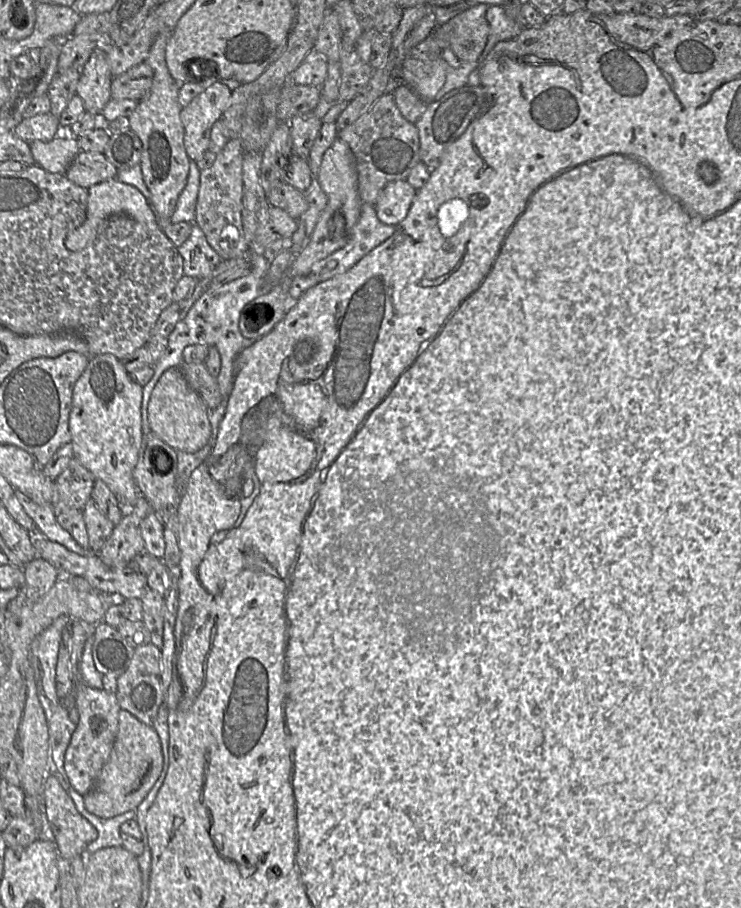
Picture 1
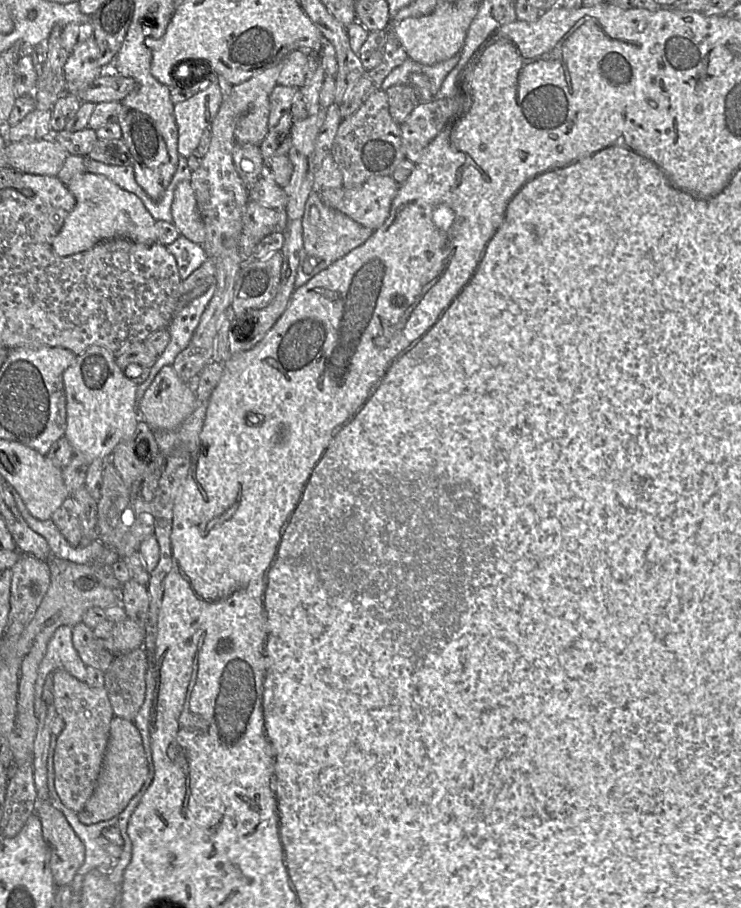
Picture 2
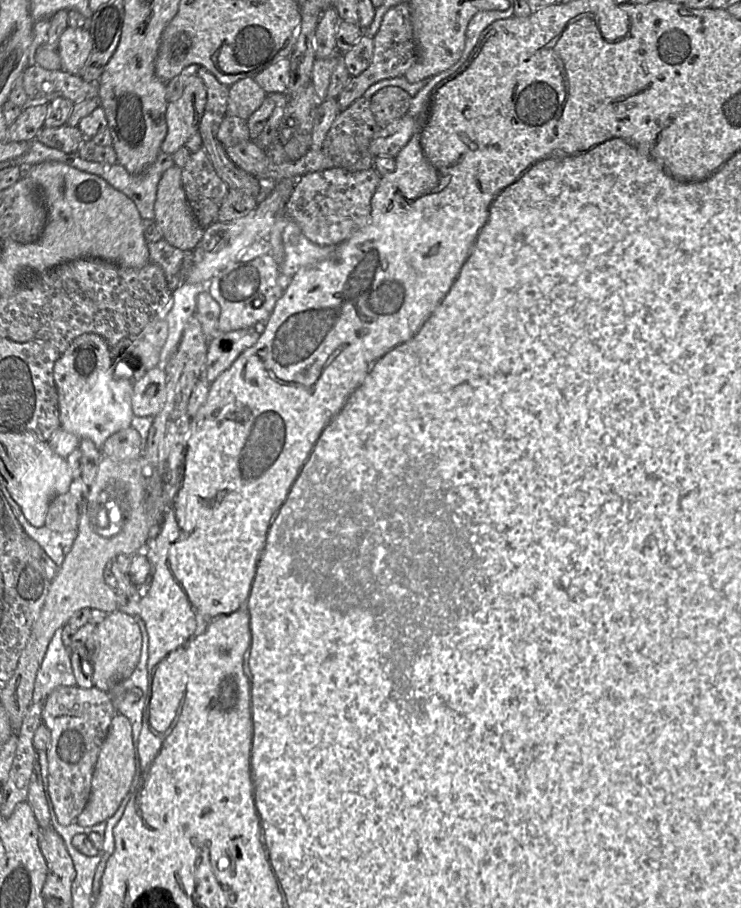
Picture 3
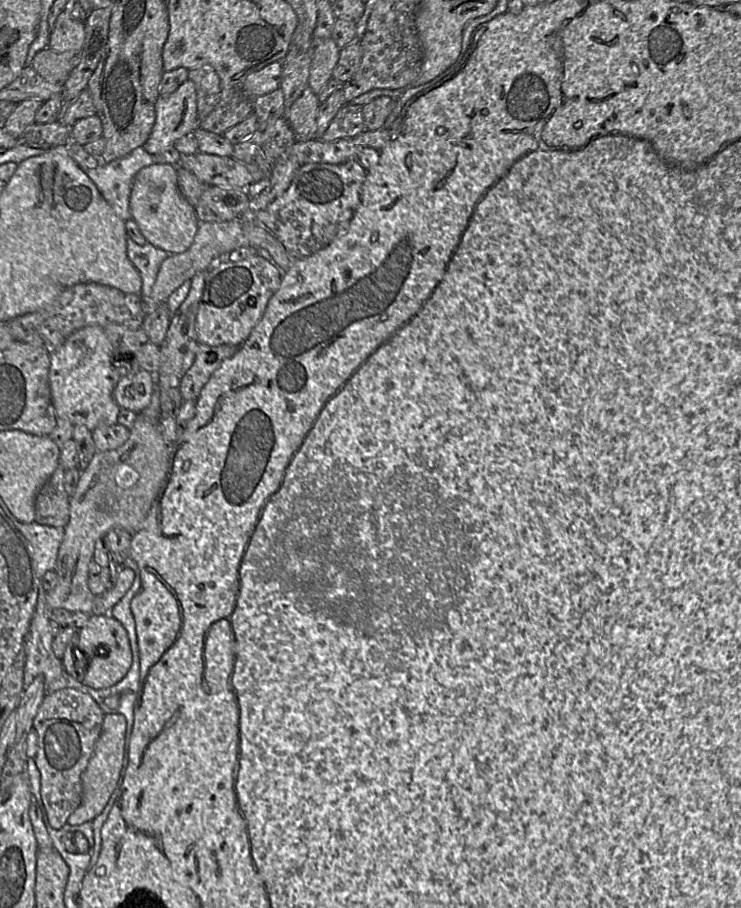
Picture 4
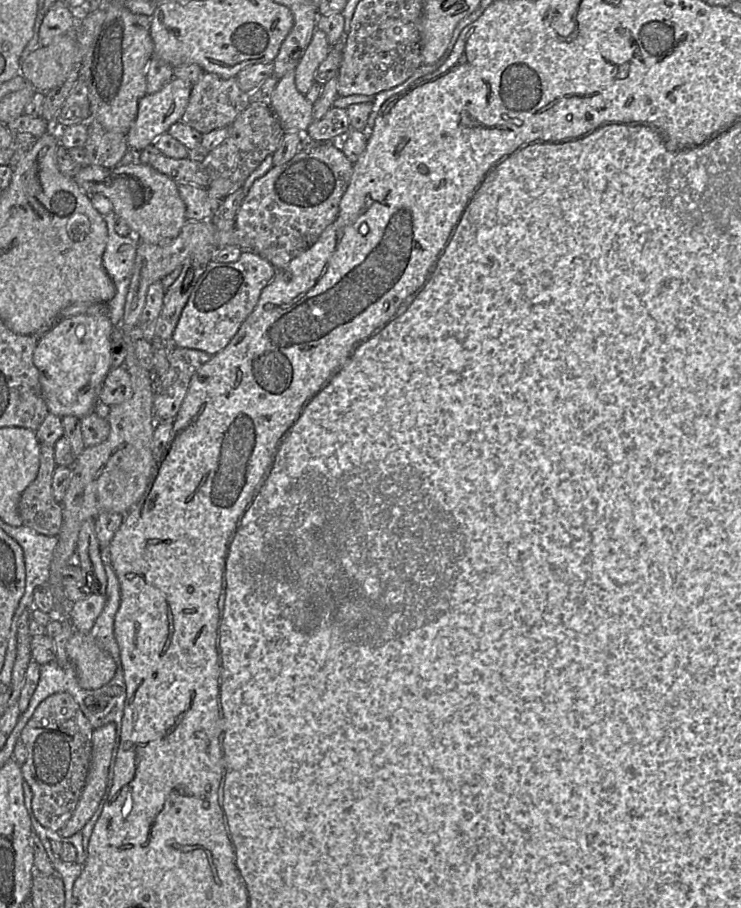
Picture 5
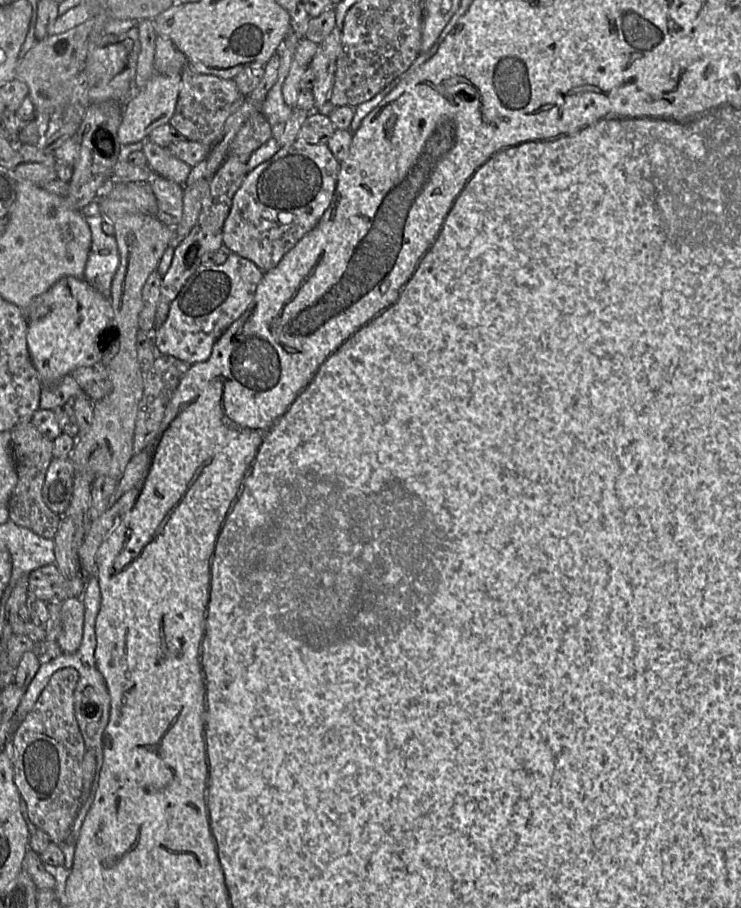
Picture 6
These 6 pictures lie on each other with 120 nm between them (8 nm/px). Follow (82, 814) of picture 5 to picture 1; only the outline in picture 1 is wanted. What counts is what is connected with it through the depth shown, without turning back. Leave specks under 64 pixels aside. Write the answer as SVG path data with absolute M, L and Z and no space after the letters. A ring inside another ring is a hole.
M120 710L113 748L94 788L84 796L85 808L91 814L104 819L135 810L163 774L166 774L165 760L160 737L155 729L138 720L130 712Z

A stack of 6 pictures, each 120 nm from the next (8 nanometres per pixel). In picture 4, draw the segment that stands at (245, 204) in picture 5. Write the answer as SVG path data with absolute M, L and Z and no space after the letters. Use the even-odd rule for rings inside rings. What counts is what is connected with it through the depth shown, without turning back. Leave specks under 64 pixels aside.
M356 160L339 164L308 163L300 165L290 186L268 207L258 213L257 223L269 230L283 244L292 260L309 256L328 245L348 226L357 211L367 170Z

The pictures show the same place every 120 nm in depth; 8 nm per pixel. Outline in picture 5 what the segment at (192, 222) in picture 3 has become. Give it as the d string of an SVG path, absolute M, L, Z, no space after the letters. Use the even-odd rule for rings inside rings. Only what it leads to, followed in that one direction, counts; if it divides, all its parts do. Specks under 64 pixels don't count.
M133 163L114 168L88 165L73 178L89 195L102 194L107 197L113 205L113 212L128 224L141 241L167 244L179 235L188 221L186 207L178 191L179 185L149 164Z

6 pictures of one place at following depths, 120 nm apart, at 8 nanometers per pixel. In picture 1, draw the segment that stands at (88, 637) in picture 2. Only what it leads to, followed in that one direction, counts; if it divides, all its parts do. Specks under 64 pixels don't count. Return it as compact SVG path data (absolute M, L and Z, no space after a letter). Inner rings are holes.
M101 622L91 629L92 657L97 671L106 677L121 676L129 667L135 648L117 628Z

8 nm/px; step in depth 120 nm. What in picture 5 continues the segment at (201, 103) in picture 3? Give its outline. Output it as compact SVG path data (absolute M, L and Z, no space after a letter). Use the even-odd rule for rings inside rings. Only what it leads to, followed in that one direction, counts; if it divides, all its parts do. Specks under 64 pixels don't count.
M173 78L164 88L145 95L138 104L137 117L126 133L129 149L140 152L152 145L169 128L180 122L191 93L189 83Z

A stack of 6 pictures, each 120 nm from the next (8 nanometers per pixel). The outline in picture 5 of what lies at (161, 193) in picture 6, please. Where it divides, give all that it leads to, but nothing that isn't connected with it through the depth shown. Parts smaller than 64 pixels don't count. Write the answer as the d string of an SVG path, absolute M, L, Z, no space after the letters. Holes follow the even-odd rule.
M179 185L178 191L186 207L188 221L207 221L218 209L221 199L211 198L204 187Z

